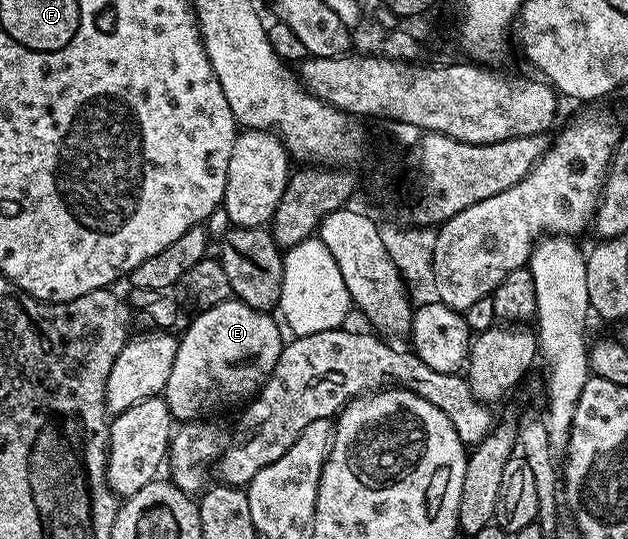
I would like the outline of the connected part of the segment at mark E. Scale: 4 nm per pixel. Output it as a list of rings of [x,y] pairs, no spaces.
[[[231,298],[200,313],[179,339],[174,367],[162,395],[178,422],[197,421],[224,406],[255,395],[277,363],[284,343],[267,312],[256,311]]]

